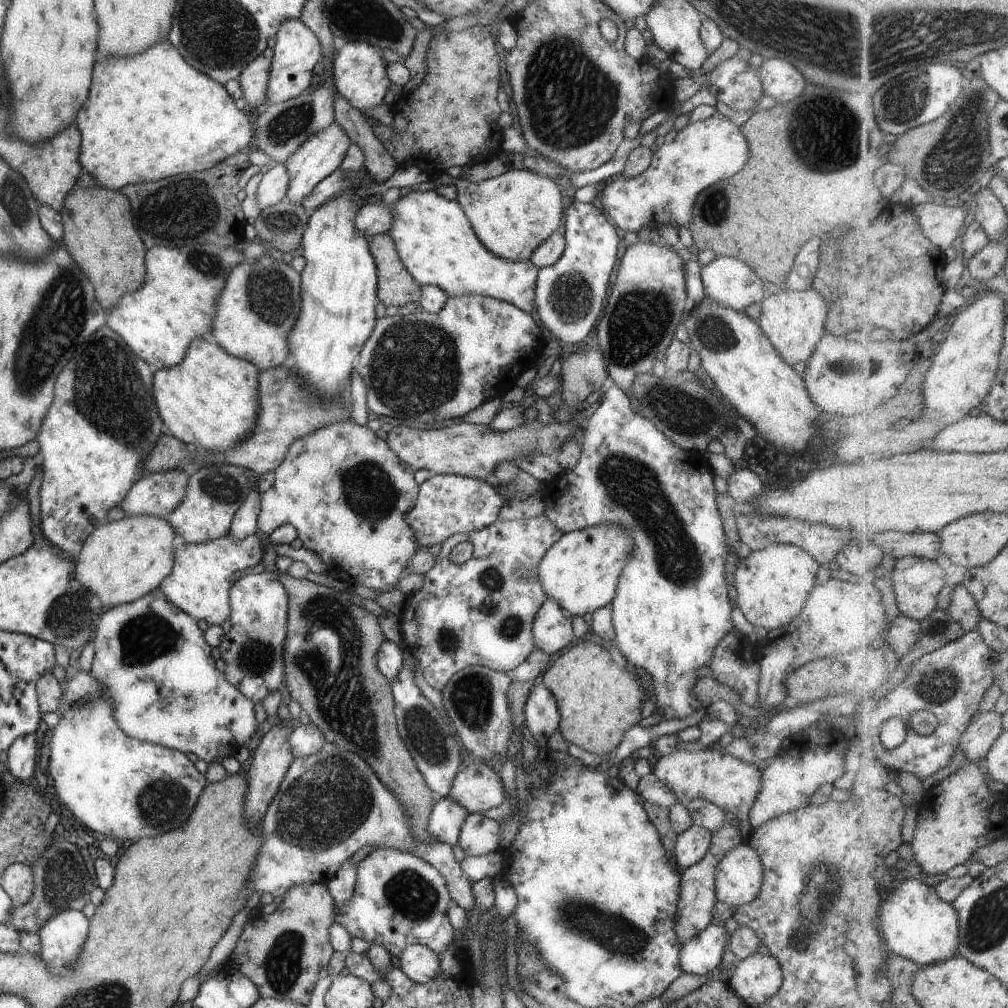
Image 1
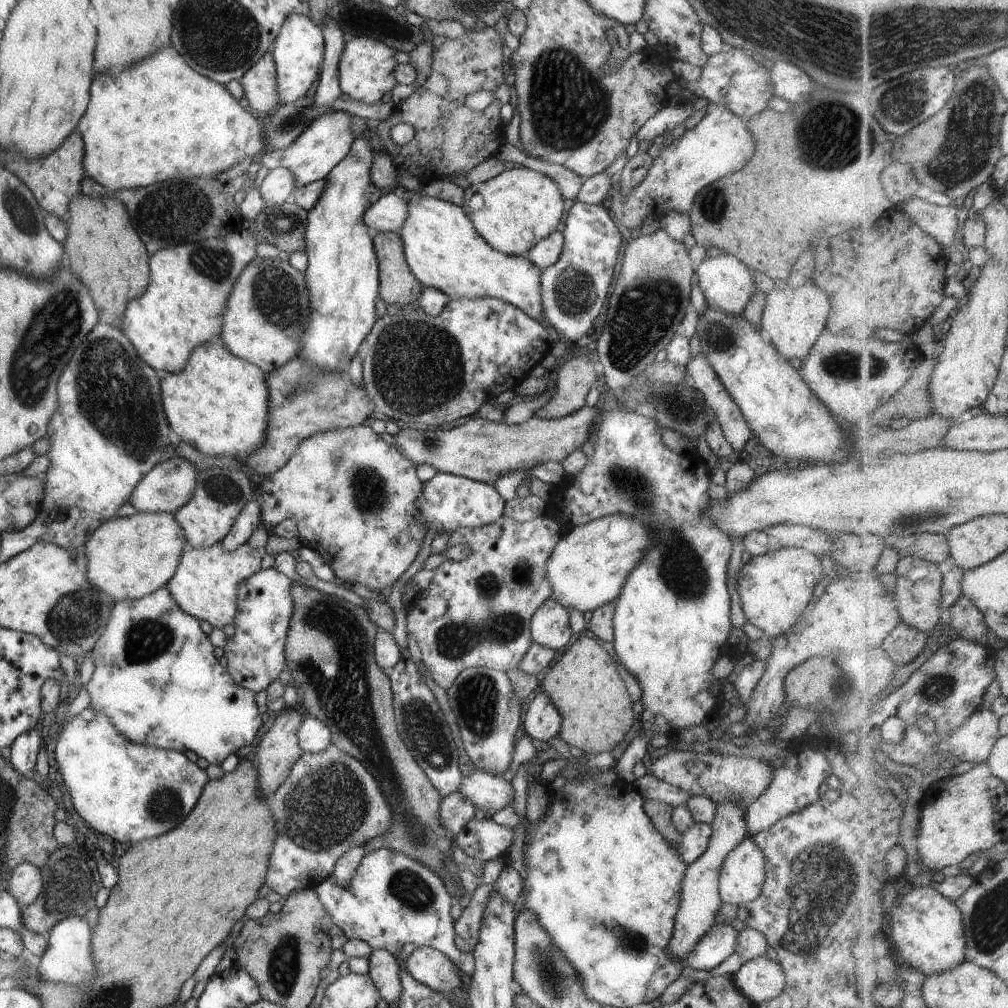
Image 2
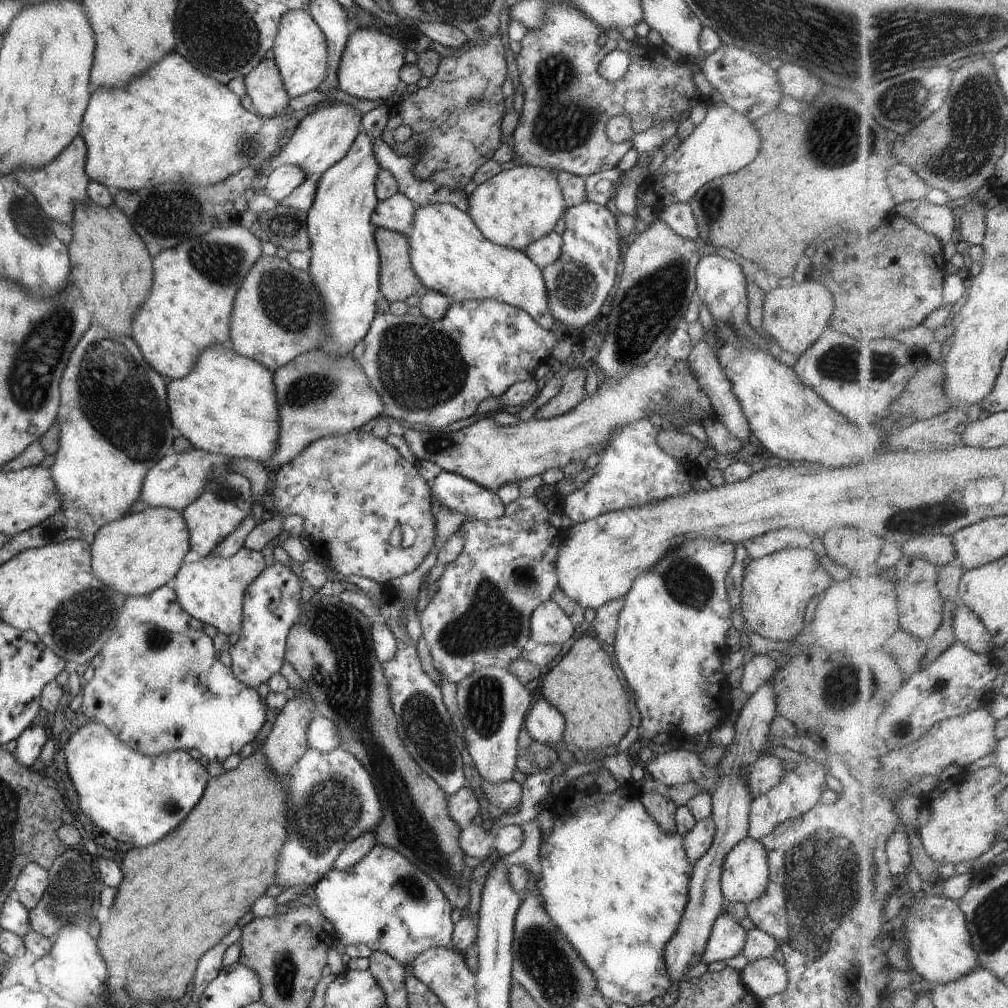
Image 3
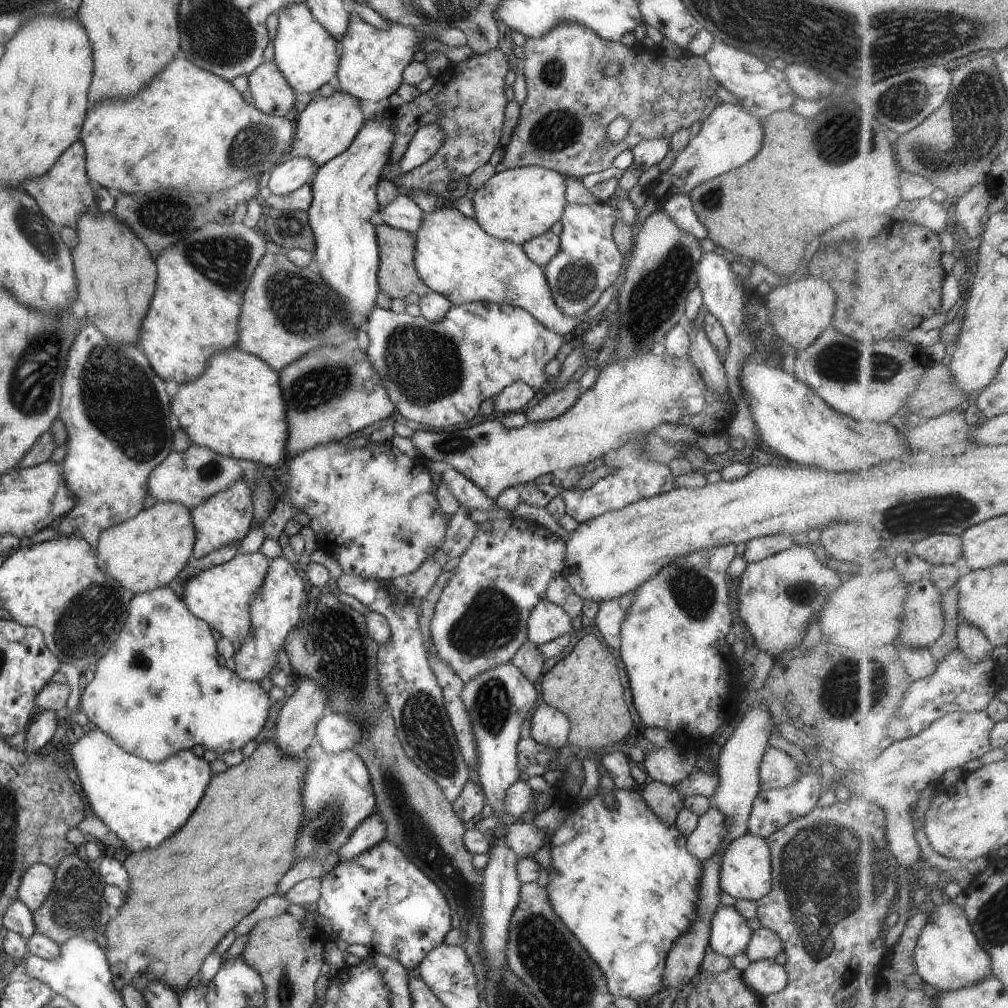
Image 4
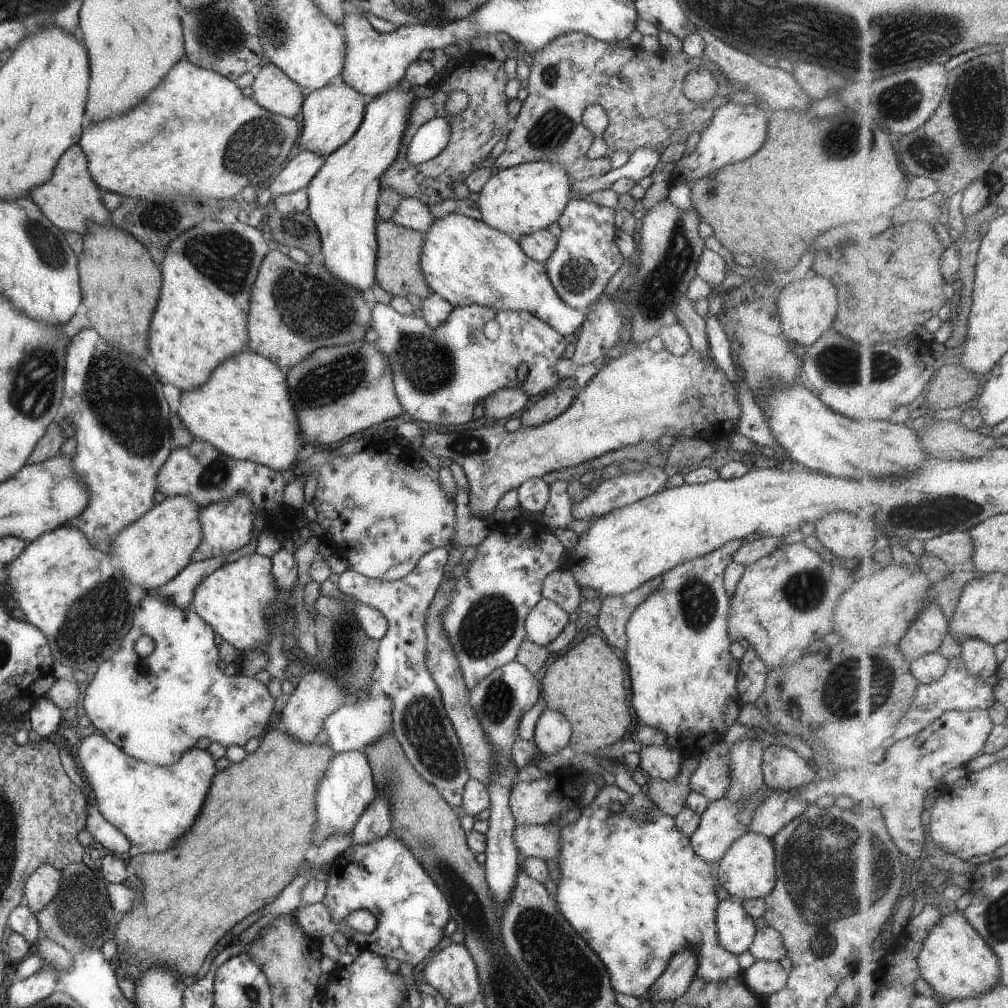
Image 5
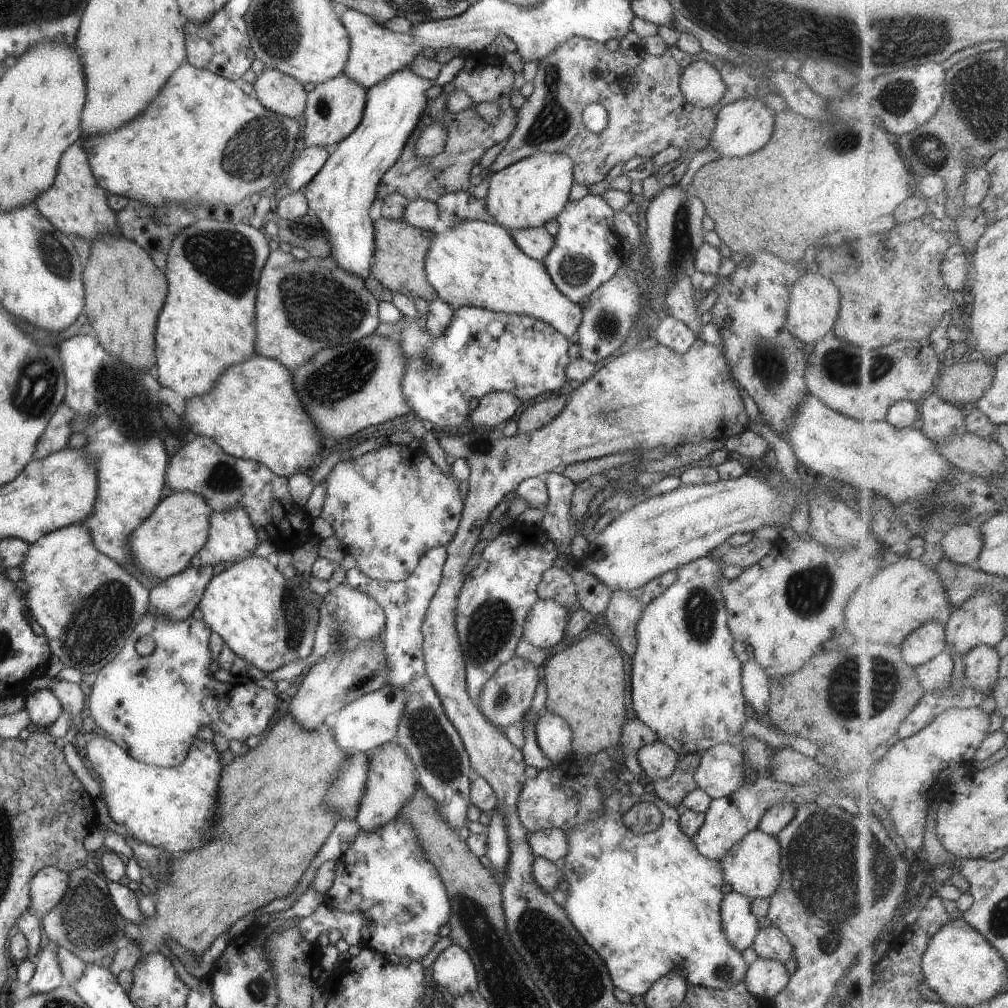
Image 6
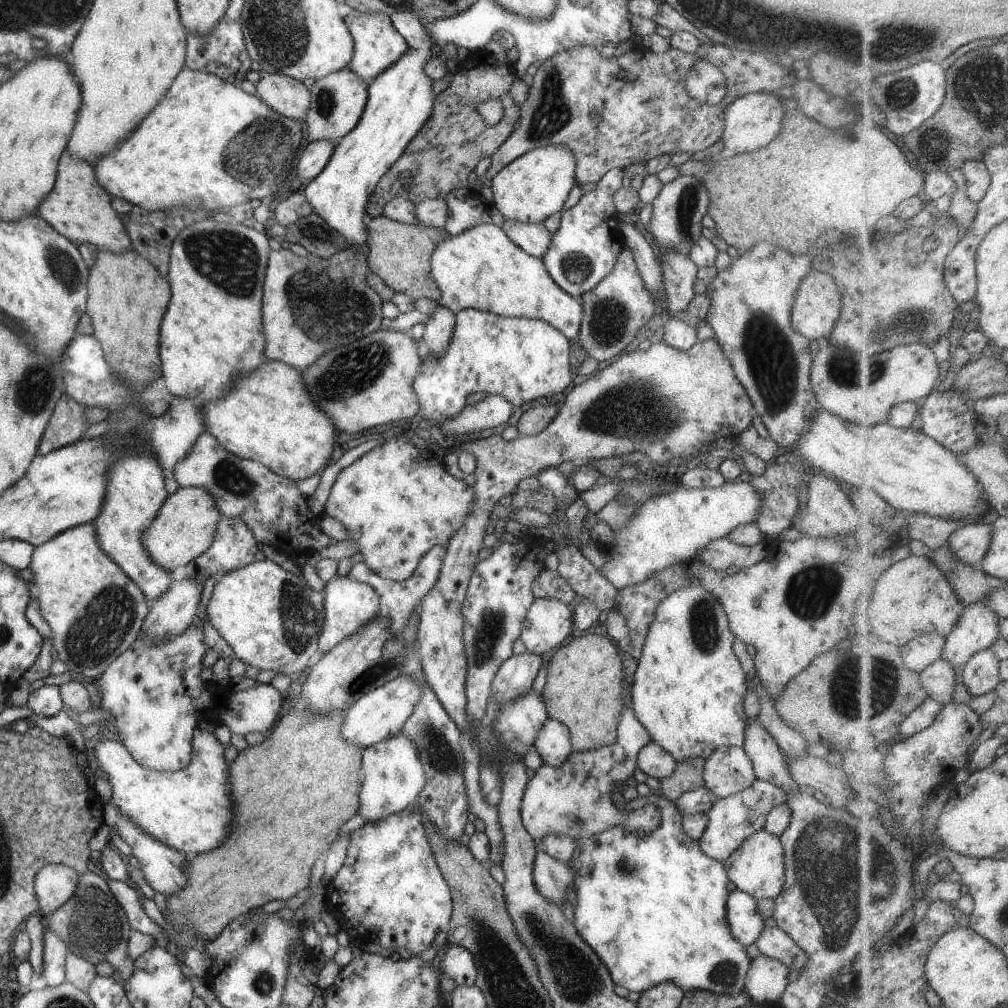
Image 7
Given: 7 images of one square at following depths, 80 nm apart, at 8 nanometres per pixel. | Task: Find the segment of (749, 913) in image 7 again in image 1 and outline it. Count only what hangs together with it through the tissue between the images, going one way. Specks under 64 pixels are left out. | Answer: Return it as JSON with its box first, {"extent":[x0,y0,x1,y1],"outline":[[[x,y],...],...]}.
{"extent":[679,925,730,974],"outline":[[[707,925],[679,949],[679,966],[682,972],[707,974],[721,962],[730,934],[723,925]]]}

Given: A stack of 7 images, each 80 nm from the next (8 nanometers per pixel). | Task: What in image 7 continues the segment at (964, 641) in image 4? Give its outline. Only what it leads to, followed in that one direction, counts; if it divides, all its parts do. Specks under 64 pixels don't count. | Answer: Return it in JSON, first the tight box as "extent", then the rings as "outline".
{"extent":[962,649,1001,696],"outline":[[[991,649],[974,654],[964,666],[962,682],[971,696],[995,692],[1001,681],[1000,660]]]}

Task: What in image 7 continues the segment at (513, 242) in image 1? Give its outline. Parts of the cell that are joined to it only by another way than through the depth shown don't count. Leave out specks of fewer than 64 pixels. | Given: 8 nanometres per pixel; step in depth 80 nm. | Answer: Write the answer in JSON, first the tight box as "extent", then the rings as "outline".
{"extent":[488,145,576,223],"outline":[[[545,145],[520,154],[508,162],[493,178],[488,181],[493,195],[491,204],[502,214],[504,219],[522,223],[541,223],[554,212],[561,211],[564,200],[571,187],[576,184],[574,177],[576,160],[574,154],[565,145]]]}

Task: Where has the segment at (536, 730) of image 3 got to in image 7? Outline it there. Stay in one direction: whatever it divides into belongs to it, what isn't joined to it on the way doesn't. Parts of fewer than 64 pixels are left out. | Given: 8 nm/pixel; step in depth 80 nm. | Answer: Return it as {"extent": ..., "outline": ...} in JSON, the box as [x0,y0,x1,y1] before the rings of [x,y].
{"extent":[533,719,572,767],"outline":[[[547,719],[537,732],[533,744],[546,765],[558,767],[572,751],[569,729],[555,719]]]}

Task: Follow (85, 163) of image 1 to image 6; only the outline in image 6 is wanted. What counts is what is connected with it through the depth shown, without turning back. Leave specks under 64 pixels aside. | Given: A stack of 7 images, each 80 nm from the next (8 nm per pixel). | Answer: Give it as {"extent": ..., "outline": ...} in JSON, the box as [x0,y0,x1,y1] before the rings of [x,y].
{"extent":[81,62,301,205],"outline":[[[186,62],[181,63],[167,79],[167,82],[159,89],[159,92],[153,97],[153,100],[128,123],[120,126],[118,129],[98,135],[97,137],[89,137],[81,142],[83,150],[86,152],[88,165],[90,166],[92,176],[95,177],[95,184],[99,185],[107,194],[111,193],[117,196],[123,196],[125,200],[132,201],[141,200],[141,198],[165,198],[163,202],[196,202],[195,204],[221,204],[235,205],[245,196],[251,194],[259,194],[265,190],[275,179],[281,174],[282,170],[286,170],[292,162],[293,156],[299,148],[299,136],[301,135],[301,121],[292,119],[268,108],[265,108],[252,94],[245,94],[238,86],[238,83],[227,80],[218,74],[213,74],[207,69],[198,69],[188,65]]]}

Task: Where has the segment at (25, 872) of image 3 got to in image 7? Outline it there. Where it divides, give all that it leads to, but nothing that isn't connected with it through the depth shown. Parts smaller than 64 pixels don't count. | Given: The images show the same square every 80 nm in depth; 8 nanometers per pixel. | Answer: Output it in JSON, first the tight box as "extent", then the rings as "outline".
{"extent":[34,863,78,919],"outline":[[[49,863],[38,870],[34,878],[37,913],[46,919],[56,908],[67,902],[76,889],[78,878],[78,872],[63,863]]]}

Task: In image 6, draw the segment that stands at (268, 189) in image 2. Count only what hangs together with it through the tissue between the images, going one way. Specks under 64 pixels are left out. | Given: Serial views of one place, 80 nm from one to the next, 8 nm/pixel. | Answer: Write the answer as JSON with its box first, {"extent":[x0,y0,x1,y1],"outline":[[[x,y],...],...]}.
{"extent":[285,145,330,191],"outline":[[[311,145],[299,147],[287,169],[285,185],[291,191],[302,190],[303,187],[319,172],[327,160],[330,149],[324,146]]]}

